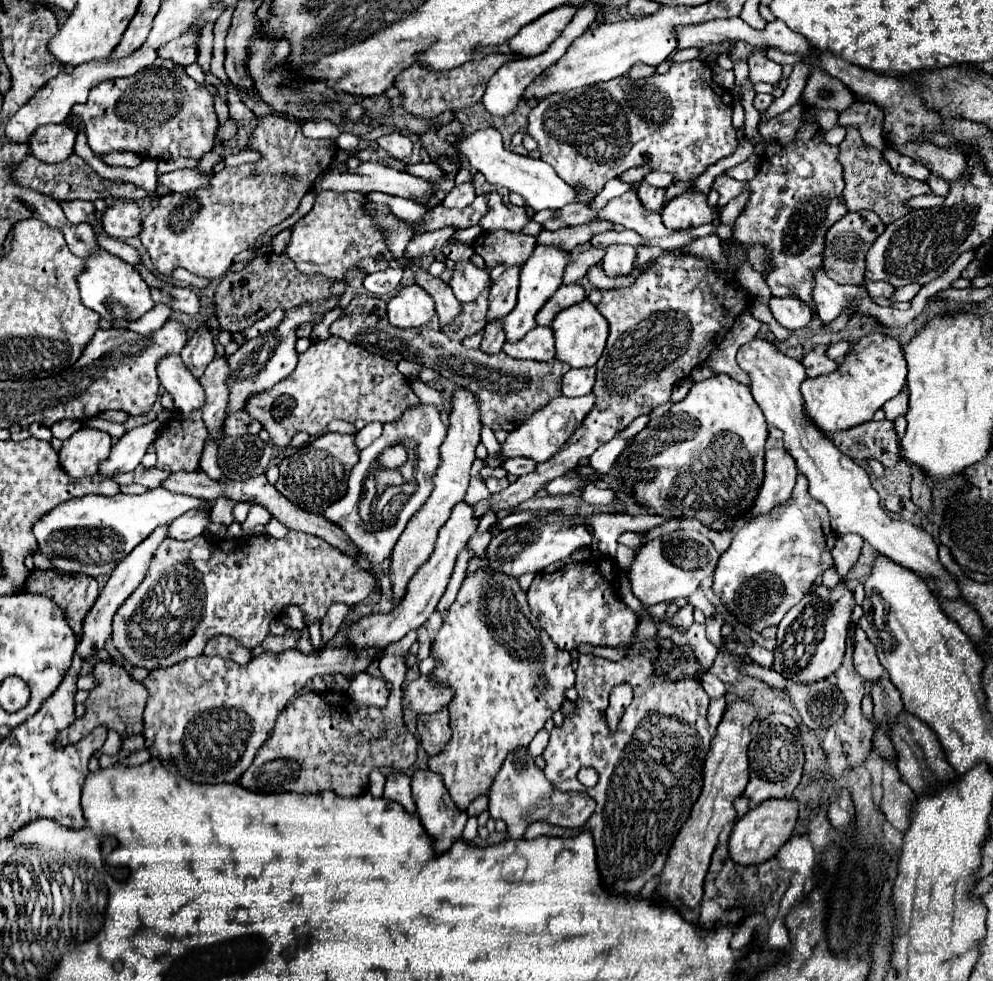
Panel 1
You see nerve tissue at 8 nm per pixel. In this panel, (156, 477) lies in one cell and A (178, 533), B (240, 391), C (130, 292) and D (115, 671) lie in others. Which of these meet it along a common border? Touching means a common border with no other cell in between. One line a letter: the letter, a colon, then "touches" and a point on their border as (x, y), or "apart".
A: apart
B: apart
C: apart
D: apart

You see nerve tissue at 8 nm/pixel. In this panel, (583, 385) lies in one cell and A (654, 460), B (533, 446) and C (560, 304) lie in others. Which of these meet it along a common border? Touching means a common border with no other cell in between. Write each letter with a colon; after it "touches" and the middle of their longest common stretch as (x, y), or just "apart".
A: apart
B: touches (575, 397)
C: apart

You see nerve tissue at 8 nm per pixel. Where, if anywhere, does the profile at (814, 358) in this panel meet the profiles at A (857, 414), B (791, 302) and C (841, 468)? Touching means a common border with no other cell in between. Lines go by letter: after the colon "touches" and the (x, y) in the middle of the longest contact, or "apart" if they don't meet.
A: touches (824, 374)
B: apart
C: touches (804, 368)

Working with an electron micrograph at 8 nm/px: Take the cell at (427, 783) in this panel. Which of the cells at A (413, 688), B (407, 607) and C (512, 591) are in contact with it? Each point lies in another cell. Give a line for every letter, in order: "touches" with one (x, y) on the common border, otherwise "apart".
A: apart
B: apart
C: touches (445, 789)

